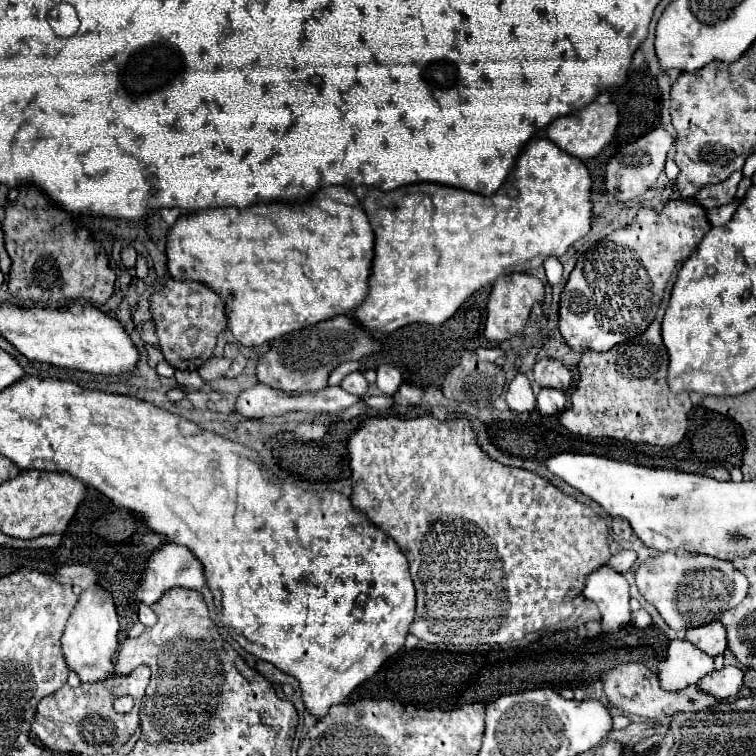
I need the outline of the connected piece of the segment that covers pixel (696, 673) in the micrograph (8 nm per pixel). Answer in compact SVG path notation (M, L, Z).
M671 641L667 659L657 667L661 689L677 691L695 685L703 675L713 671L713 659L695 649L689 641Z

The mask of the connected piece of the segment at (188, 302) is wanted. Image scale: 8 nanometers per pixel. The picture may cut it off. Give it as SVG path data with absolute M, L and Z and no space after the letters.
M171 279L161 291L151 295L149 311L155 321L155 335L163 357L181 371L197 371L207 359L211 359L217 335L227 329L225 301L203 283Z

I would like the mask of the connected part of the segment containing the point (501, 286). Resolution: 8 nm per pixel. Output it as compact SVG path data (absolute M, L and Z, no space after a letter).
M511 273L503 275L493 283L493 289L489 293L487 301L487 323L485 323L485 337L493 343L503 343L515 333L523 331L525 317L529 317L533 305L537 301L543 301L545 297L545 285L529 273Z

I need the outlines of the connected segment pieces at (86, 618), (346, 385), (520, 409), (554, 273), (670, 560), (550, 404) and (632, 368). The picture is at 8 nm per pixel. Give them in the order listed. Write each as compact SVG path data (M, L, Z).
M99 585L85 589L79 595L79 601L71 611L65 631L61 635L61 651L63 651L65 663L71 671L79 675L81 683L97 683L115 675L113 661L119 647L117 635L119 635L119 619L117 619L111 593L101 589Z
M347 375L343 381L341 381L341 387L357 397L365 397L367 395L367 389L369 389L369 383L365 380L364 376L351 376Z
M519 373L507 387L505 399L509 403L509 409L517 411L517 413L531 413L535 409L535 395L533 389L529 385L529 379Z
M547 257L547 261L545 261L545 271L547 271L547 281L549 281L549 285L553 287L553 285L559 283L559 279L561 279L563 265L561 265L561 261L559 261L557 257Z
M665 551L645 559L635 571L635 583L641 597L649 601L675 631L719 621L727 609L743 601L749 587L745 575L735 569L731 561L689 551Z
M541 389L537 395L537 409L541 415L557 415L565 409L567 397L559 389Z
M653 321L645 333L627 339L605 353L585 351L579 361L579 383L575 393L571 395L571 409L559 415L561 425L567 431L583 437L611 437L611 439L649 443L659 447L677 445L687 431L687 413L693 409L693 405L689 393L683 393L683 399L681 395L671 393L667 385L667 367L669 367L669 355L661 339L659 321Z

